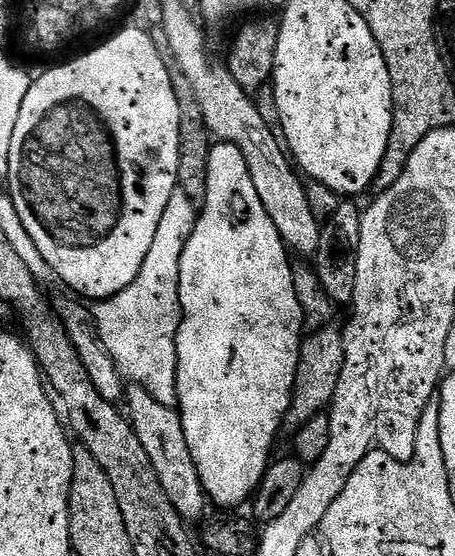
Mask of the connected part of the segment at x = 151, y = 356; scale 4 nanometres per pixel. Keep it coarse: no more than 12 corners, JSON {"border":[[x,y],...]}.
{"border":[[174,190],[136,280],[92,310],[127,383],[178,400],[180,256],[199,207]]}

